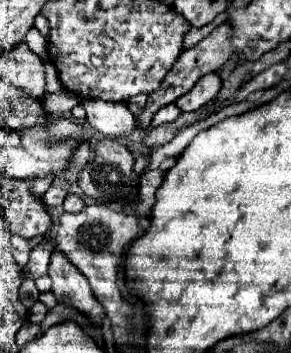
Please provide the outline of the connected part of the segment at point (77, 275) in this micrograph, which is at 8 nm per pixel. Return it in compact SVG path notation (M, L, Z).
M60 249L52 251L48 275L52 277L52 293L56 295L58 303L76 307L100 323L104 307L92 295L92 289L80 269L76 269L76 265L72 265Z

